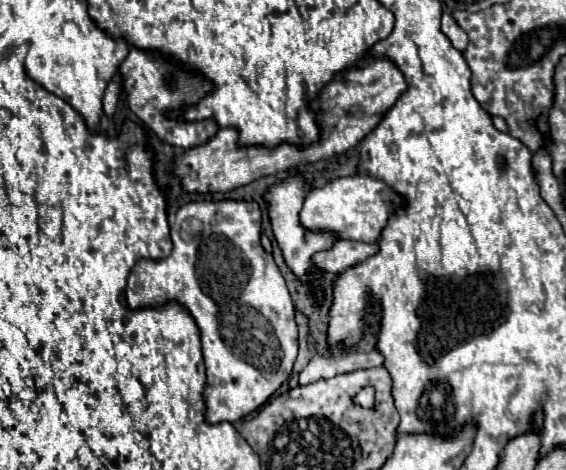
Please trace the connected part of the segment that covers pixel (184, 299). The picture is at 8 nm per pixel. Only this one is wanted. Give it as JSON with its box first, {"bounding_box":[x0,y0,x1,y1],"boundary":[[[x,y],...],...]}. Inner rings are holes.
{"bounding_box":[126,201,298,425],"boundary":[[[192,201],[178,209],[170,229],[172,253],[160,261],[138,261],[128,277],[126,299],[130,309],[162,307],[166,303],[182,305],[196,321],[202,339],[206,365],[204,419],[210,425],[220,421],[236,423],[262,407],[290,377],[298,355],[298,331],[294,323],[294,305],[270,253],[260,245],[260,207],[248,201]]]}

